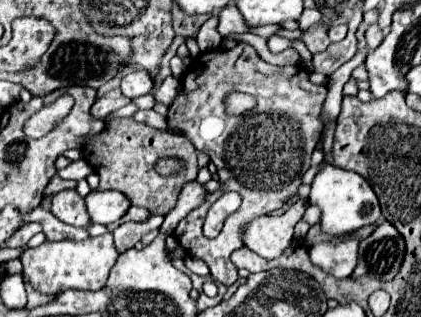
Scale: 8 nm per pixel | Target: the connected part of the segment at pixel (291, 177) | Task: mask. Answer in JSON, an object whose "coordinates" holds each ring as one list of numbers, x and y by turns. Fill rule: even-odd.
{"coordinates":[[237,43,229,51,213,49,201,53,181,79,181,93,169,107,169,127,173,129,173,123,177,123,175,129,185,135,197,151,205,151,211,157,217,165,221,189,235,189,243,197,241,207,225,219,215,239,203,235,203,221,209,207,219,199,219,193,211,193,201,207,191,211,175,227,179,245,187,253,203,259,215,281,223,285,233,285,237,281,237,269,229,255,243,247,245,225,283,207,297,193,301,175,309,169,311,153,319,141,319,113,325,93,327,87,313,85,309,81,309,71,301,65,269,65,247,43],[229,91,251,93,257,99,257,107,241,117,227,117,223,97]]}

